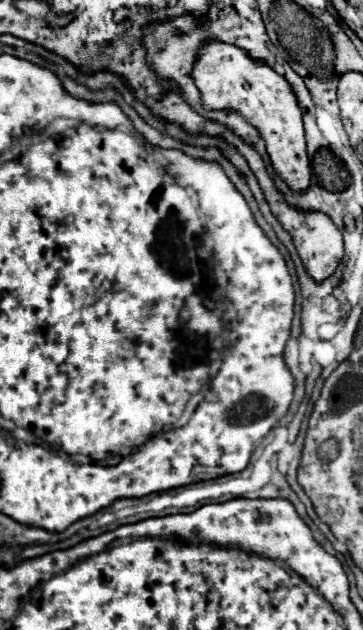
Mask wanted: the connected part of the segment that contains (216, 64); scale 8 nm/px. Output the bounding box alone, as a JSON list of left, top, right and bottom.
[191,40,311,192]

